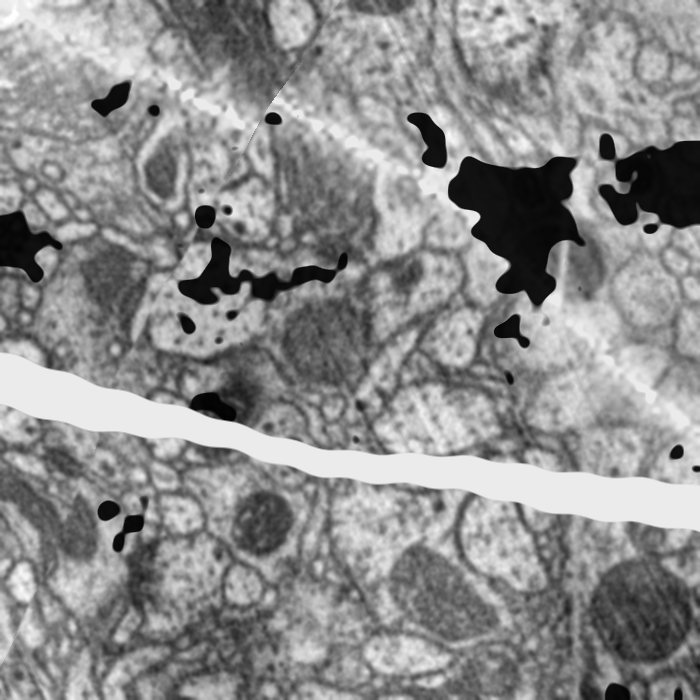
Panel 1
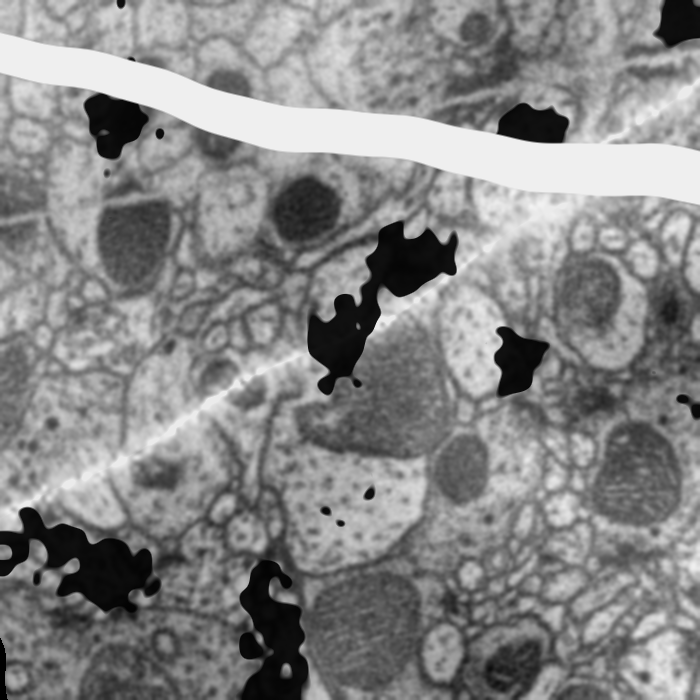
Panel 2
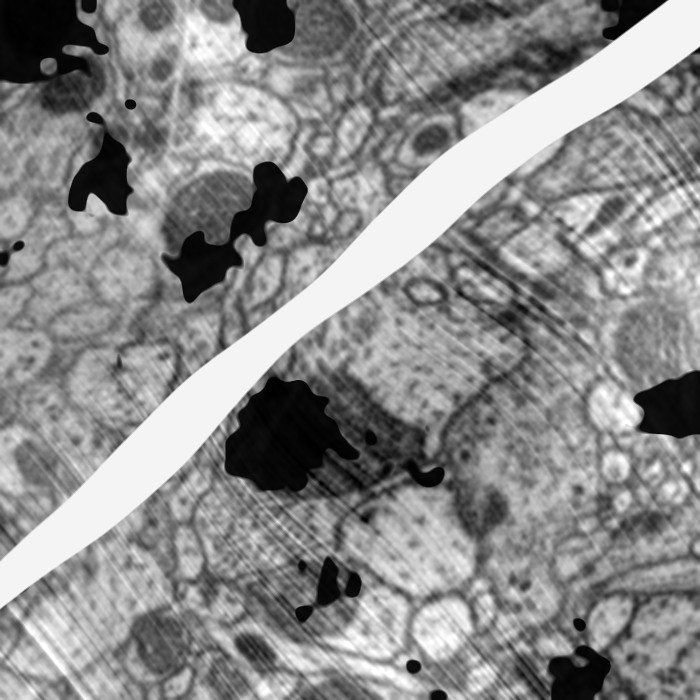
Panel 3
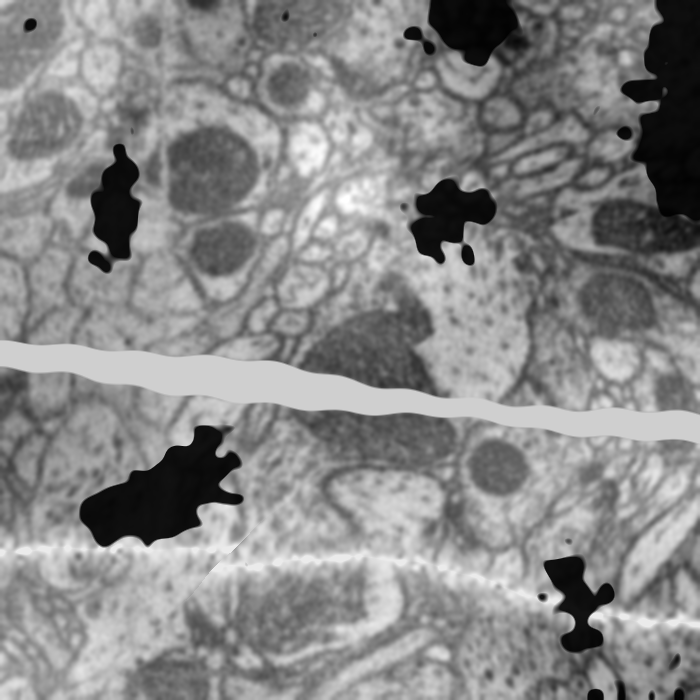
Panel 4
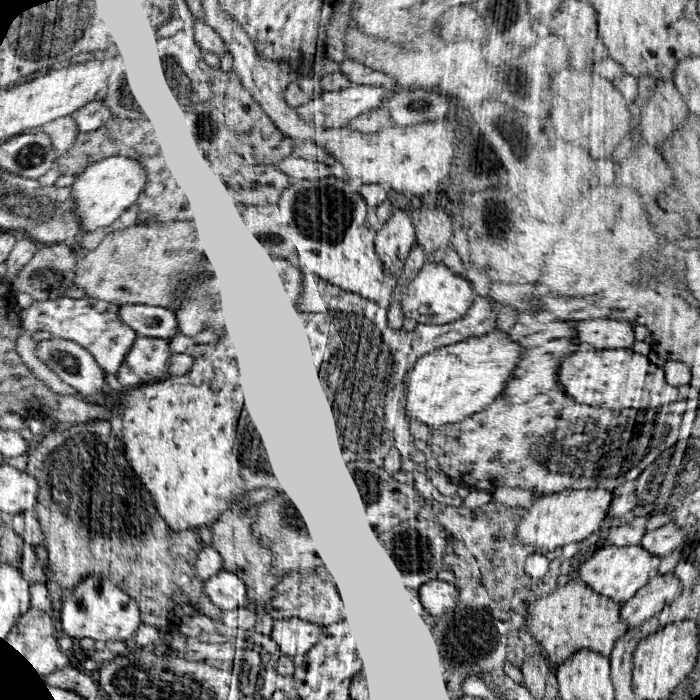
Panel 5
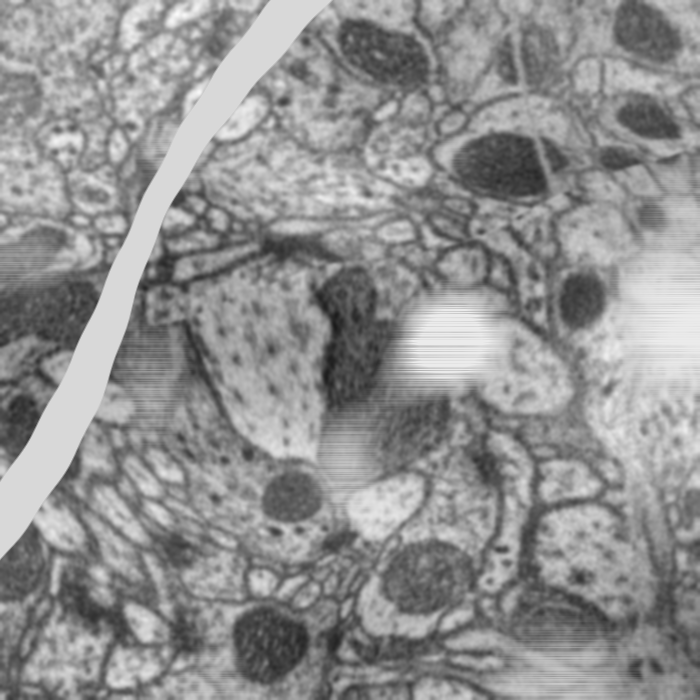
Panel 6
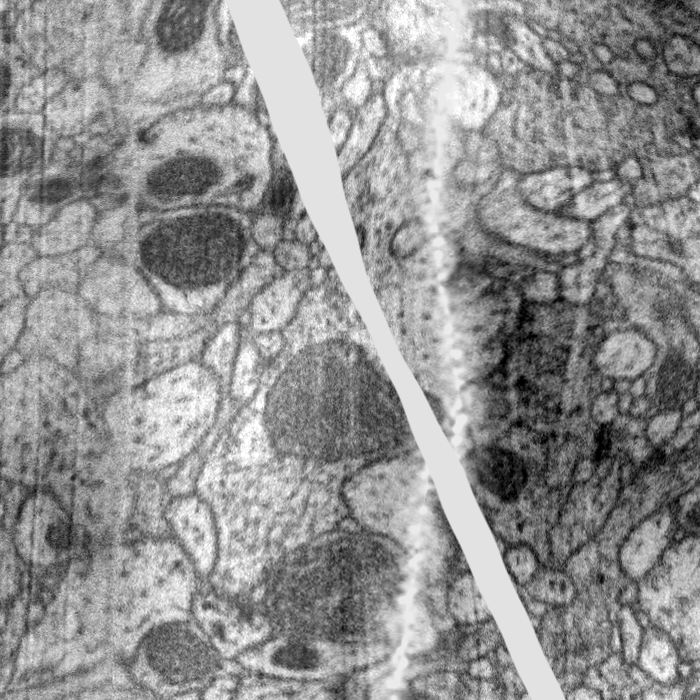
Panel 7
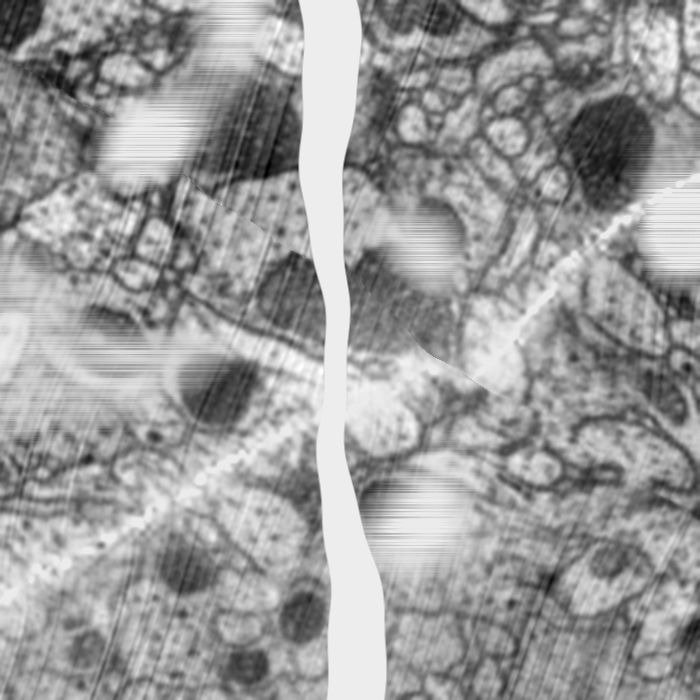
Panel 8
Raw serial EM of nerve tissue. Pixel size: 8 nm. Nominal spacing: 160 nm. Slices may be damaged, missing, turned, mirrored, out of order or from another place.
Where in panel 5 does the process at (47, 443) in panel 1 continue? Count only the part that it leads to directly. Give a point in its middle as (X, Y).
(92, 507)

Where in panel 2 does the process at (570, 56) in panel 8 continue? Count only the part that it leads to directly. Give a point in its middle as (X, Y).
(597, 596)

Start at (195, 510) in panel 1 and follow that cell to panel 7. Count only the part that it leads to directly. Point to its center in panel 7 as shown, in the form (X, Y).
(522, 562)

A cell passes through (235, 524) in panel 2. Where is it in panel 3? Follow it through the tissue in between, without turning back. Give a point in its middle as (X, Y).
(599, 220)

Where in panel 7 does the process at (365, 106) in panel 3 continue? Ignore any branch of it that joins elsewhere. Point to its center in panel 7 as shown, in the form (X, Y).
(366, 127)

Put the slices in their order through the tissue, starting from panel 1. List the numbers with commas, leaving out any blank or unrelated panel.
1, 5, 8, 2, 6, 4, 7, 3

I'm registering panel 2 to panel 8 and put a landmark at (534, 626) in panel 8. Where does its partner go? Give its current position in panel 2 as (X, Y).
(381, 5)

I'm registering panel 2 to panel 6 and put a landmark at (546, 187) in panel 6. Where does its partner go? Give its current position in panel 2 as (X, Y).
(163, 201)

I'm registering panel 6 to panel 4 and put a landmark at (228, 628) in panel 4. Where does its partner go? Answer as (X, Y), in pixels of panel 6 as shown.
(482, 576)

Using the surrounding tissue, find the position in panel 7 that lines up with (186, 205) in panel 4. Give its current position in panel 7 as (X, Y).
(156, 206)

